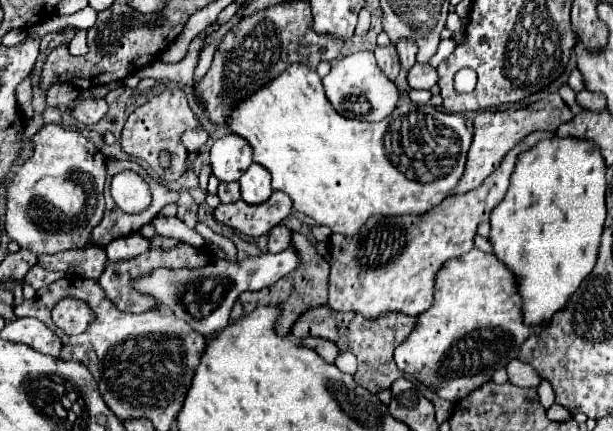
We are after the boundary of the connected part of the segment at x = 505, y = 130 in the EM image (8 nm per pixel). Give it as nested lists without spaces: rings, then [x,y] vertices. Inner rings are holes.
[[[550,95],[550,99],[540,101],[532,107],[526,107],[526,109],[518,109],[518,111],[510,109],[510,111],[496,111],[496,113],[492,113],[492,111],[478,113],[474,119],[474,141],[468,149],[464,175],[460,177],[456,189],[452,189],[450,195],[468,193],[468,191],[480,187],[484,183],[484,179],[500,167],[506,153],[512,147],[516,147],[526,135],[530,135],[534,131],[556,131],[562,123],[568,123],[572,117],[574,117],[572,111],[568,109],[568,105],[558,95]]]

